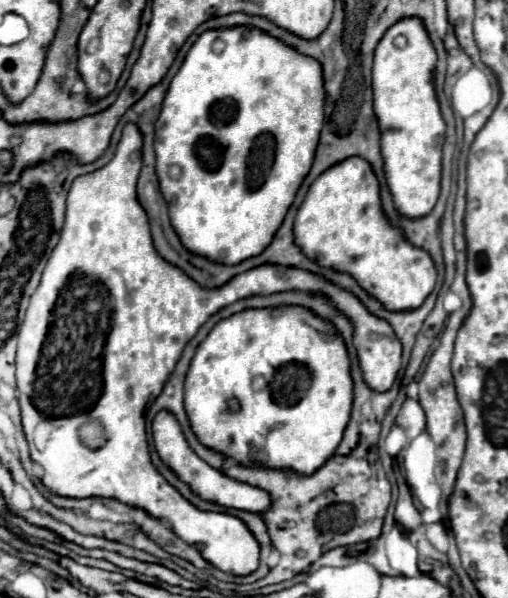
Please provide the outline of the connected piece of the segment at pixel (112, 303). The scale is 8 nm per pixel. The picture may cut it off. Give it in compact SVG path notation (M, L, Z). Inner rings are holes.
M126 124L114 158L102 170L84 174L82 178L76 178L72 182L72 188L68 192L68 202L66 202L66 224L62 228L60 242L54 248L44 268L40 286L32 294L30 306L26 310L26 318L18 330L16 384L20 392L18 402L22 410L24 434L30 446L32 460L44 468L42 484L52 494L68 496L68 498L92 498L92 496L114 498L128 506L140 508L148 512L152 518L170 522L174 534L182 538L186 544L190 546L202 544L204 546L200 550L202 558L212 566L216 566L218 570L232 572L236 576L248 576L258 568L260 546L256 538L250 534L250 530L246 528L246 524L230 514L202 512L196 506L190 506L190 502L186 502L186 498L182 498L178 490L174 490L158 474L158 470L154 470L150 462L146 430L144 430L146 426L144 410L152 400L160 396L164 384L174 372L176 362L182 356L184 346L194 338L198 328L224 306L230 306L236 300L248 296L268 296L268 294L288 292L288 290L326 296L332 302L332 306L352 322L354 326L352 342L360 360L362 376L366 386L374 392L386 392L392 388L396 374L400 370L402 346L394 338L394 330L390 330L390 326L386 326L386 322L382 322L380 318L374 318L358 298L346 294L346 290L338 290L338 286L306 270L286 270L282 266L264 264L232 278L228 284L224 284L218 290L200 288L184 272L164 262L152 246L148 218L136 198L136 180L142 166L140 158L142 158L142 134L136 126ZM96 282L108 290L108 302L100 298L100 306L104 304L104 308L108 310L100 310L98 318L92 316L92 312L96 312ZM94 420L100 422L106 438L106 444L98 450L84 446L78 436L80 426Z

